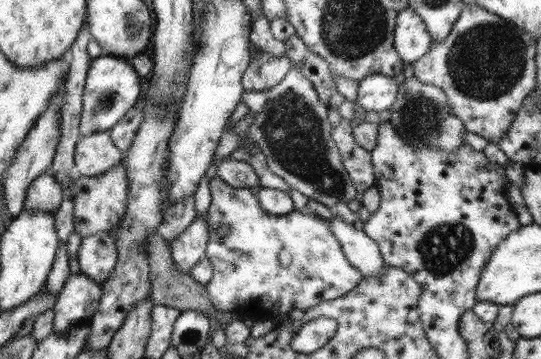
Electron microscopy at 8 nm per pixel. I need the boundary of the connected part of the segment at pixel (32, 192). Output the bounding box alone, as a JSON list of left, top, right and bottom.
[23,171,62,214]

